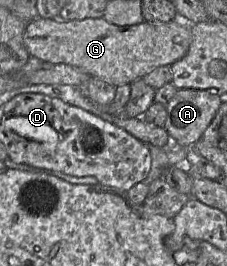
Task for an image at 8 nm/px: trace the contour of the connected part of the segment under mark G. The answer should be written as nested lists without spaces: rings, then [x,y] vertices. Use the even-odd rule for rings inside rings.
[[[37,18],[27,23],[23,41],[30,56],[46,63],[69,64],[114,86],[131,84],[152,69],[183,58],[192,40],[191,26],[176,21],[117,26],[102,18]]]

